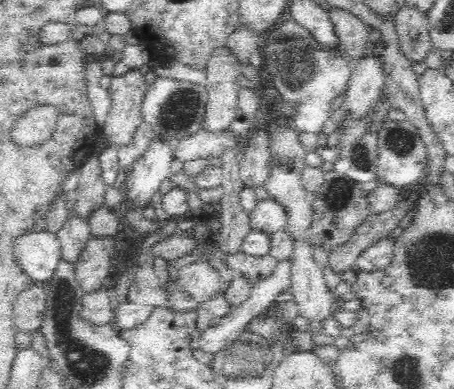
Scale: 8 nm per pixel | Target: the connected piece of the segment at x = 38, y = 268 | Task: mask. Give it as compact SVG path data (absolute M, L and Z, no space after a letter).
M47 229L38 233L28 233L26 237L18 239L18 251L20 255L17 255L17 260L22 270L26 271L35 283L49 282L56 275L56 269L61 262L61 245L57 234L50 233Z

